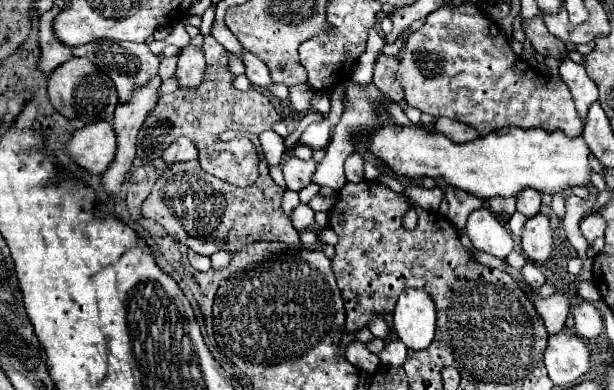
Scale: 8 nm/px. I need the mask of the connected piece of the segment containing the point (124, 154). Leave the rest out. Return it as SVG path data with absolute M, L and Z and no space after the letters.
M156 74L152 80L148 80L144 86L138 86L138 88L132 92L130 102L126 102L126 104L118 104L118 106L116 106L116 114L114 114L112 126L116 128L118 150L116 150L116 158L114 158L114 162L110 164L108 172L104 172L104 176L102 176L102 182L104 182L108 194L118 194L118 192L120 192L120 184L122 184L122 180L124 180L126 172L130 170L132 160L134 160L134 156L136 156L136 132L138 132L140 126L144 124L148 112L152 112L152 108L156 108L158 100L160 100L160 96L158 96L160 84L162 84L162 78Z

